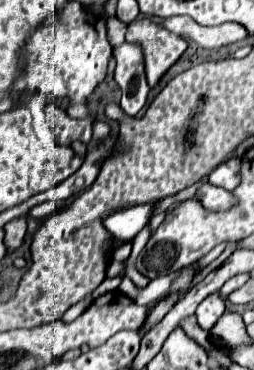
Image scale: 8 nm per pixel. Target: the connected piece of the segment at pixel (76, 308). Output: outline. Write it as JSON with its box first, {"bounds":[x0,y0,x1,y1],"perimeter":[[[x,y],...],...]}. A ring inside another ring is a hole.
{"bounds":[62,294,92,322],"perimeter":[[[92,294],[78,302],[77,304],[70,307],[65,314],[62,316],[62,321],[64,322],[72,322],[75,320],[80,314],[82,314],[87,306],[92,303]]]}

